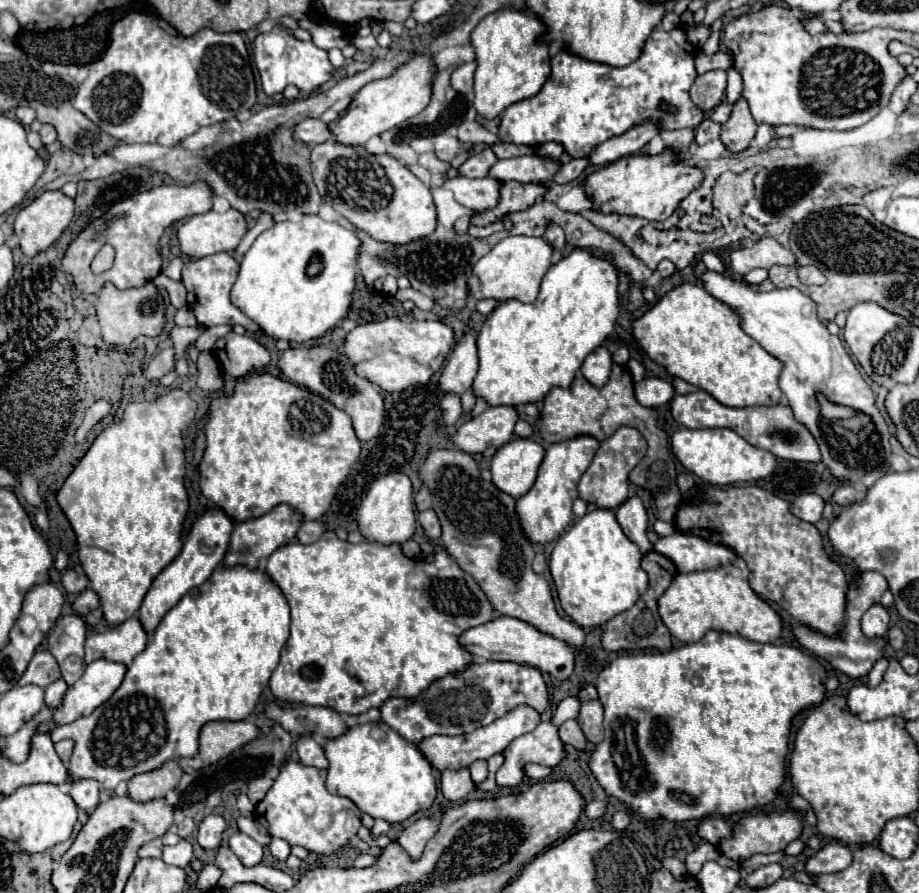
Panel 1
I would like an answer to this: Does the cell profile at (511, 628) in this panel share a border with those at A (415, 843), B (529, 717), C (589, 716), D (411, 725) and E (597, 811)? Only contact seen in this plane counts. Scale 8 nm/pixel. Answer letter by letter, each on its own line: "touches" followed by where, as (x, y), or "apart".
A: apart
B: apart
C: apart
D: touches (510, 661)
E: apart

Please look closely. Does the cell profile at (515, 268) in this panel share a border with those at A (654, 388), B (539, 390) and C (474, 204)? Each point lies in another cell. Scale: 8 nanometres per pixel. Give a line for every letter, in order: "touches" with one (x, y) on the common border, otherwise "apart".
A: apart
B: touches (538, 291)
C: apart

